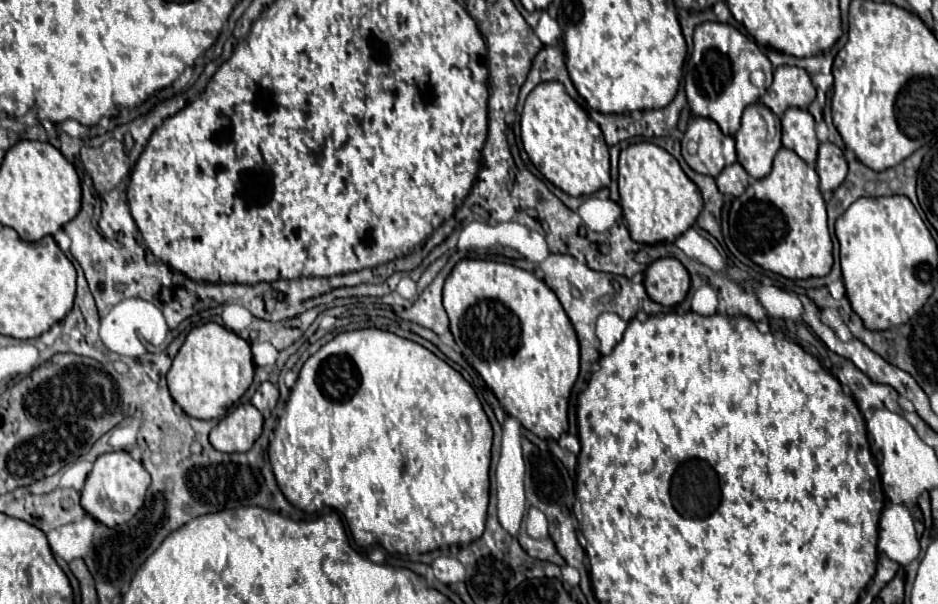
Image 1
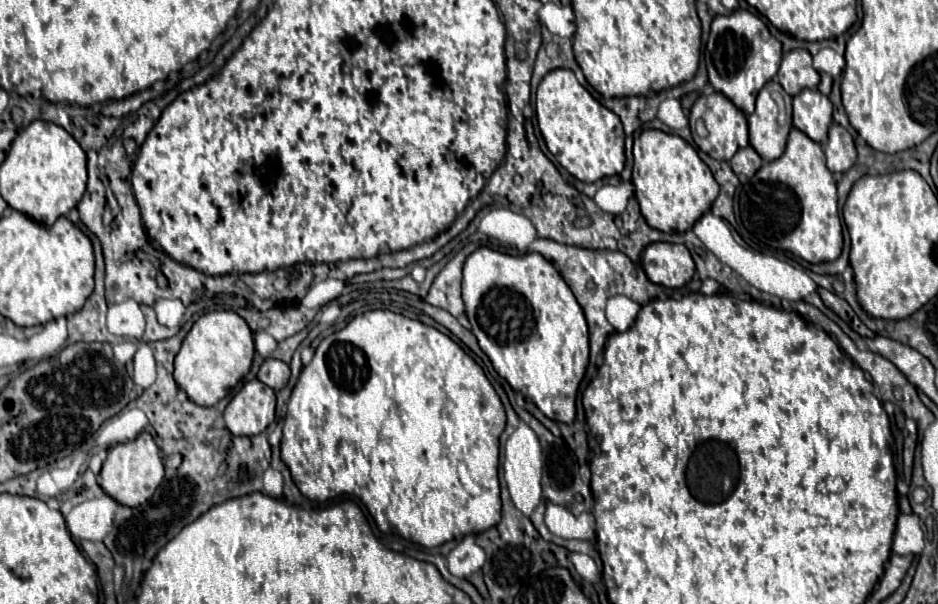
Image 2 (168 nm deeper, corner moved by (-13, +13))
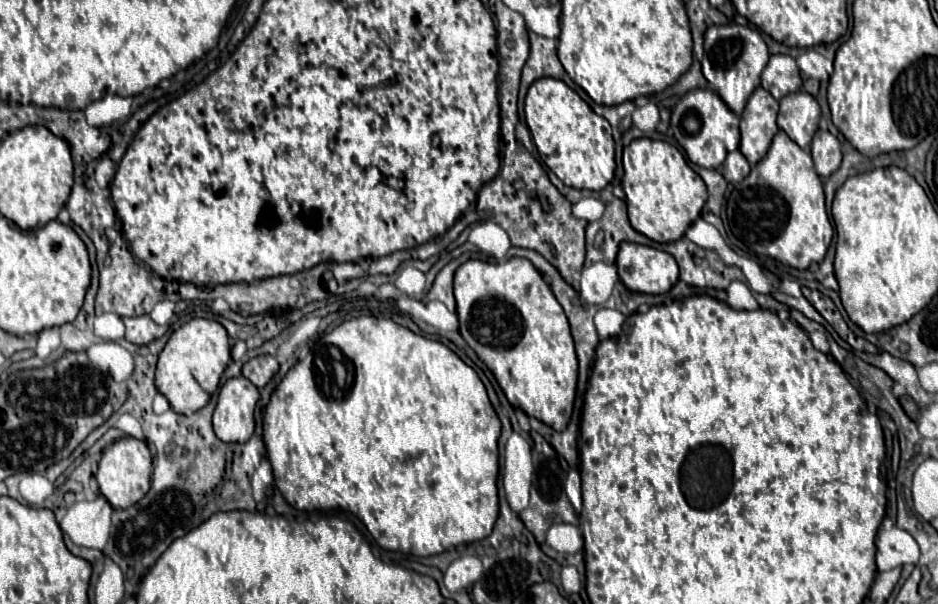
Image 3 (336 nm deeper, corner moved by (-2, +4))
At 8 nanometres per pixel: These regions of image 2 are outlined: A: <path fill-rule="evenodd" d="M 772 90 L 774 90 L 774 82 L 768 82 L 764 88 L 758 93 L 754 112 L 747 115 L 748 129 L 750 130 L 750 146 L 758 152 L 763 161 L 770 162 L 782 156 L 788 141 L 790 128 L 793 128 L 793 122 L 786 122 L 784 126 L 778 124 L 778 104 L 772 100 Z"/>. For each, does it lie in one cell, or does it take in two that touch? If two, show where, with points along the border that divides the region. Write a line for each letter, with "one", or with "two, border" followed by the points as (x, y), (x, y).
A: one

